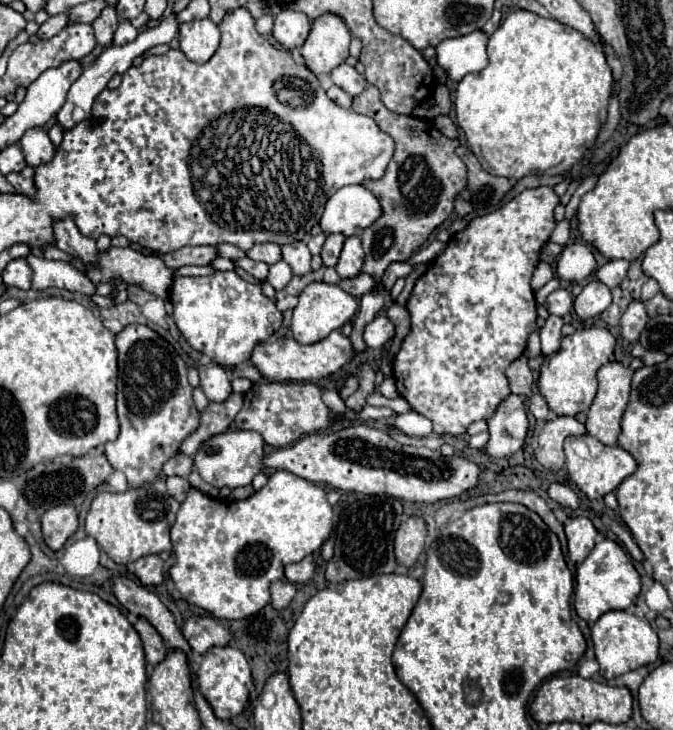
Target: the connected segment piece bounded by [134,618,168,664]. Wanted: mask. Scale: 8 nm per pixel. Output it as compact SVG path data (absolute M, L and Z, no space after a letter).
M138 618L138 622L134 624L134 628L138 630L138 634L140 634L142 642L144 642L146 660L150 664L158 664L166 656L166 652L168 652L162 636L158 634L158 630L146 618Z

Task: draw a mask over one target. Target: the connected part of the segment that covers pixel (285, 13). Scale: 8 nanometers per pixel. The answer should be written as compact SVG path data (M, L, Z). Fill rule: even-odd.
M282 10L274 16L274 30L272 36L278 44L292 50L304 44L310 32L310 20L306 14L296 10Z

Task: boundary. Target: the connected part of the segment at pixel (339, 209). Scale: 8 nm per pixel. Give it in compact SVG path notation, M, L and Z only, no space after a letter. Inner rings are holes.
M352 184L336 190L326 200L324 214L320 218L320 228L324 234L340 232L344 236L354 236L362 228L378 220L380 214L382 208L376 196L360 184Z

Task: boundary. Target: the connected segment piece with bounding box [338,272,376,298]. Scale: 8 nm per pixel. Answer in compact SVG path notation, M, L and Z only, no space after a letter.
M360 272L358 276L354 276L354 278L346 278L346 280L340 280L338 282L338 286L344 290L344 292L348 292L348 294L352 294L352 296L362 296L362 294L366 294L366 292L370 292L370 290L374 290L374 286L376 286L376 282L374 282L374 278L372 276L366 276L364 272Z

